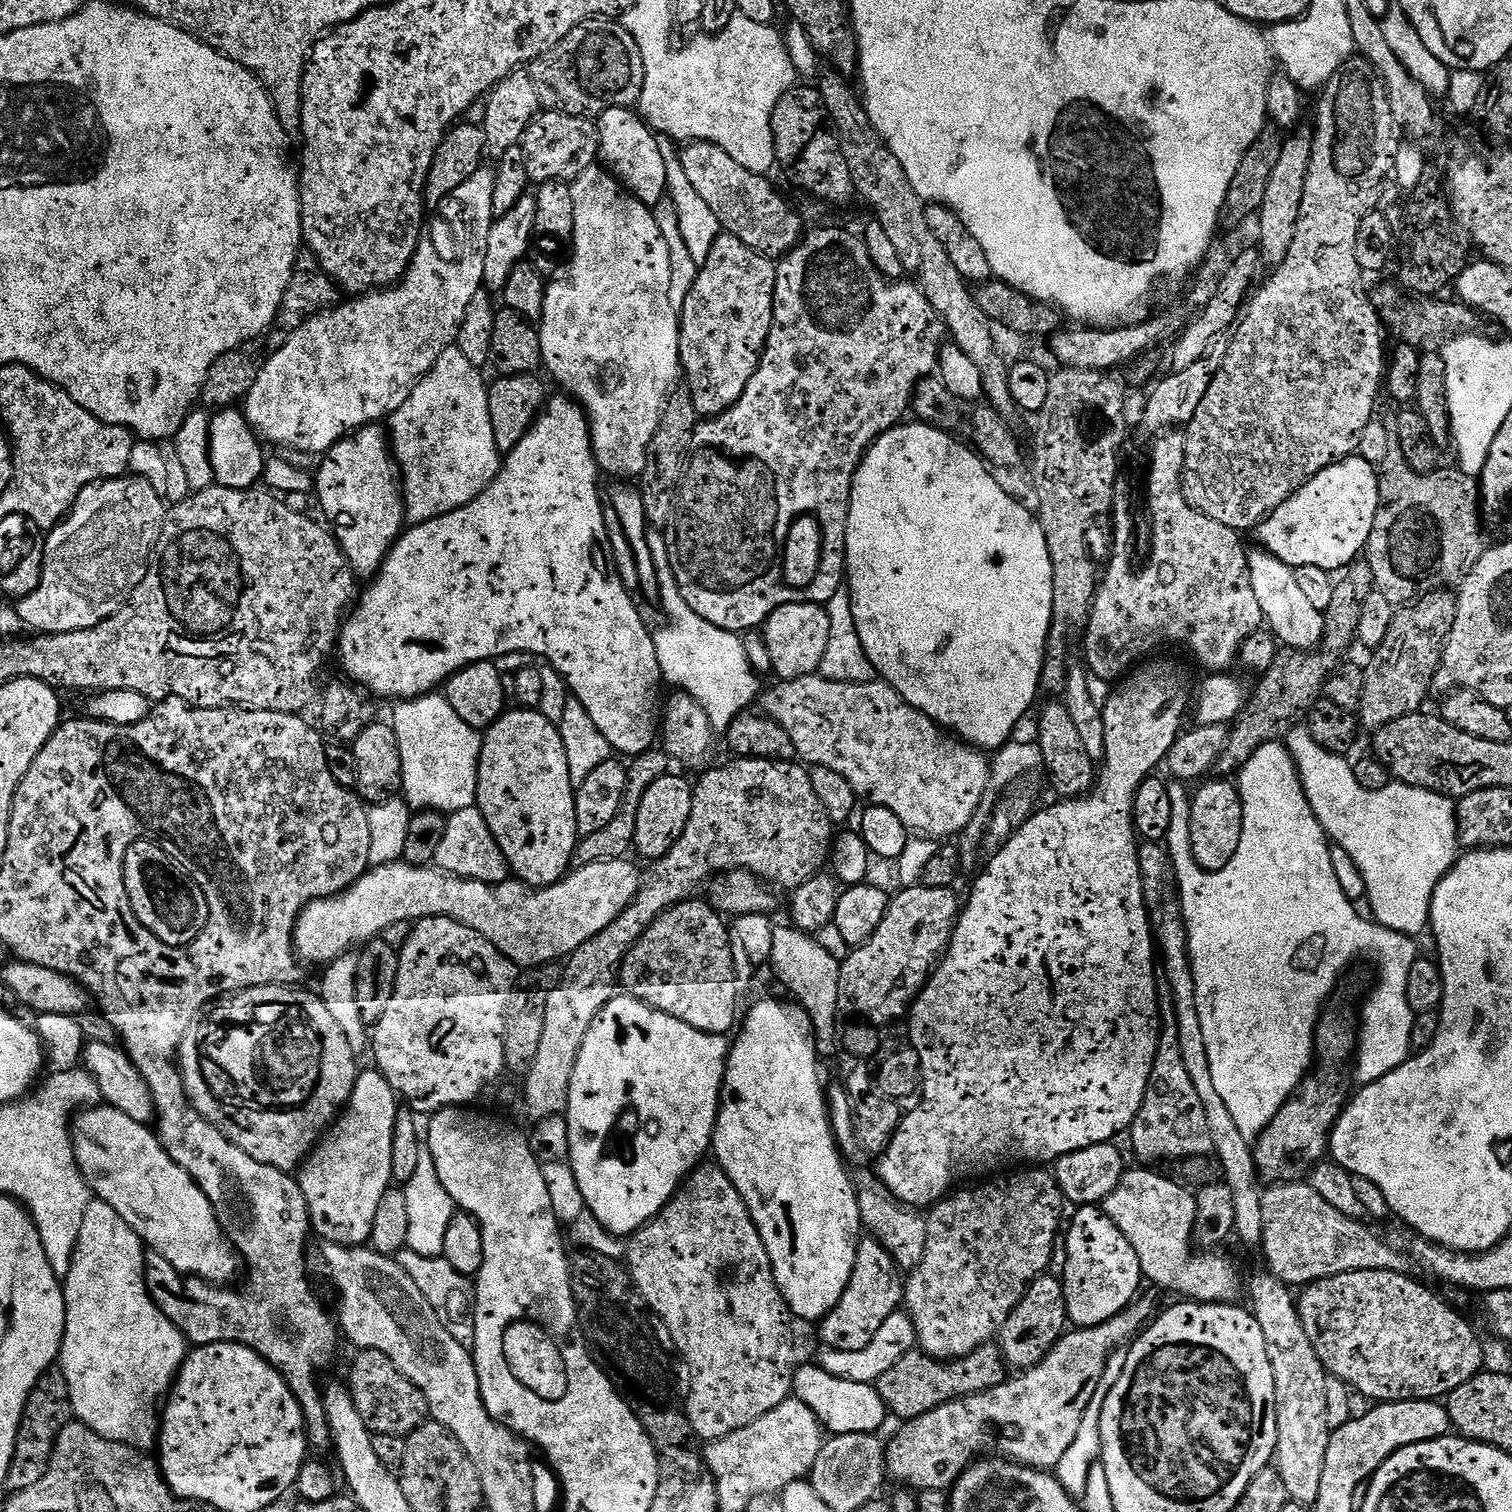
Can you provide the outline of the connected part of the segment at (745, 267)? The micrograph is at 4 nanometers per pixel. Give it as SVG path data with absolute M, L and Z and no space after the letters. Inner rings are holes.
M721 234L713 244L713 248L709 252L704 265L698 268L696 273L696 281L690 290L690 294L686 298L683 310L678 314L680 322L680 366L682 369L683 379L686 383L686 389L692 396L694 410L697 417L711 418L713 416L721 416L726 410L730 410L738 402L738 398L742 398L742 394L746 390L746 386L750 382L750 378L754 376L754 370L758 370L760 365L760 356L764 352L766 346L766 338L770 334L770 326L772 325L772 303L774 302L774 290L776 289L776 264L769 257L758 254L754 250L750 250L750 246L746 246L738 238L727 234Z

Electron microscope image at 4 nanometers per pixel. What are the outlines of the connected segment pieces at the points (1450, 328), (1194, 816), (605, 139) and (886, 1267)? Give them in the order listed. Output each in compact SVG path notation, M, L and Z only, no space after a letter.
M1395 283L1393 284L1382 285L1376 293L1374 291L1371 293L1370 299L1372 305L1376 307L1381 321L1387 327L1389 324L1400 335L1399 339L1403 343L1429 352L1440 352L1444 345L1449 344L1456 336L1471 336L1485 331L1485 321L1476 309L1459 302L1451 304L1448 300L1439 304L1439 299L1436 298L1425 299L1420 302L1424 304L1416 305L1414 301L1407 300L1407 298L1412 298L1405 295Z
M1212 778L1204 783L1199 785L1201 788L1192 800L1192 813L1188 816L1192 825L1188 828L1188 840L1192 843L1192 858L1198 862L1198 866L1205 868L1207 872L1217 872L1228 865L1230 858L1238 850L1238 842L1242 842L1244 811L1240 790L1235 783L1224 778Z
M632 108L606 110L598 118L598 156L615 179L636 199L655 206L666 196L666 173L658 136Z
M864 1238L856 1245L856 1265L850 1282L834 1310L819 1321L820 1340L828 1350L862 1350L874 1342L882 1322L890 1318L904 1302L906 1280L894 1258L877 1240Z

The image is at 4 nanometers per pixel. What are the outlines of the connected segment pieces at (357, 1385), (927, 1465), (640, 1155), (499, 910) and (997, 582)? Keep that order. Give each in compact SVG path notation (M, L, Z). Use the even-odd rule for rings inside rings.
M364 1350L359 1355L356 1365L352 1368L350 1391L362 1421L378 1436L411 1436L430 1416L428 1400L422 1394L422 1390L418 1390L418 1386L414 1386L414 1382L410 1382L410 1378L406 1378L406 1374L402 1374L398 1366L394 1366L394 1362L386 1358L386 1354Z
M1137 1298L1098 1328L1065 1331L1041 1364L1021 1371L1013 1380L1005 1379L990 1390L951 1400L907 1421L904 1429L887 1441L887 1475L900 1483L897 1485L912 1490L951 1489L1003 1428L1008 1428L1007 1455L1016 1463L1041 1470L1055 1469L1078 1435L1078 1426L1082 1426L1086 1406L1090 1406L1090 1398L1094 1398L1094 1390L1102 1382L1108 1359L1131 1345L1153 1316L1151 1302Z
M617 994L613 996L610 1003L602 1010L602 1014L598 1014L598 1018L594 1018L594 1022L590 1026L590 1034L586 1034L586 1042L582 1042L582 1050L578 1054L578 1062L574 1066L574 1078L570 1082L570 1098L568 1099L568 1110L566 1119L569 1130L569 1156L570 1165L574 1178L577 1179L578 1189L582 1192L584 1199L584 1206L587 1211L594 1214L594 1218L598 1218L598 1222L602 1222L602 1226L606 1226L606 1230L610 1230L614 1235L621 1238L632 1238L641 1230L649 1227L655 1221L656 1217L663 1212L664 1207L672 1201L673 1196L680 1191L685 1180L701 1167L704 1155L709 1155L712 1148L712 1133L716 1131L716 1115L720 1113L720 1091L724 1089L724 1067L728 1065L728 1054L730 1051L730 1044L724 1036L712 1036L708 1032L699 1032L694 1030L694 1026L686 1026L686 1022L682 1022L678 1018L674 1018L665 1012L659 1012L650 1007L649 1004L643 1004L641 1000L636 1000L627 994Z
M625 858L582 864L569 871L557 884L547 884L545 888L530 888L515 878L509 878L503 884L483 884L463 876L445 874L432 866L416 868L403 862L382 864L365 872L364 877L347 892L341 892L331 900L317 900L315 904L309 904L296 920L294 951L305 965L327 966L339 956L345 955L352 943L363 946L395 924L404 924L407 920L419 922L431 916L445 916L462 926L472 928L482 938L486 938L513 965L521 964L524 970L552 966L557 963L555 960L563 961L586 942L590 942L590 938L602 934L602 930L614 923L618 914L622 914L622 910L626 910L626 906L630 906L630 902L636 899L642 876L639 871L636 873L636 868L630 861L631 859Z
M908 423L897 424L868 445L864 460L852 479L844 567L846 587L852 599L854 626L858 630L858 638L862 638L862 650L866 650L879 679L898 690L907 704L929 716L937 726L965 744L981 750L999 750L1013 739L1016 723L1031 710L1036 692L1041 691L1040 675L1048 651L1048 632L1052 629L1054 606L1054 570L1050 550L1046 546L1046 534L1039 519L1031 511L1028 513L1014 497L1008 496L1007 490L991 476L993 473L989 465L969 445L968 449L955 440L955 435L930 424Z

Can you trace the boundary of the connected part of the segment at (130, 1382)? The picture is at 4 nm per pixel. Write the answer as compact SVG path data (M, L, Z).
M93 1199L90 1206L86 1208L86 1215L82 1218L82 1231L78 1234L78 1246L74 1250L74 1258L70 1262L70 1274L63 1277L64 1301L66 1302L66 1330L64 1331L64 1341L60 1347L60 1359L58 1361L59 1371L64 1373L66 1386L68 1387L68 1398L72 1401L72 1411L75 1419L81 1424L85 1424L94 1434L102 1438L110 1438L110 1442L122 1442L126 1446L136 1448L140 1452L151 1453L157 1447L160 1434L160 1422L162 1419L162 1401L167 1397L180 1368L184 1364L184 1358L188 1355L190 1348L184 1336L158 1310L158 1306L152 1301L152 1296L148 1293L148 1283L144 1277L144 1265L146 1263L146 1245L141 1240L139 1234L135 1232L104 1200Z

